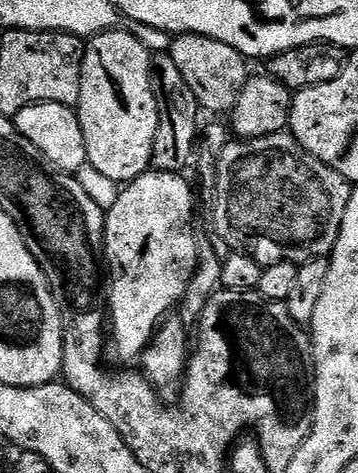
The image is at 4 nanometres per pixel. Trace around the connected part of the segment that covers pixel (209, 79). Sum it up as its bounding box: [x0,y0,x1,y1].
[170,34,250,116]

